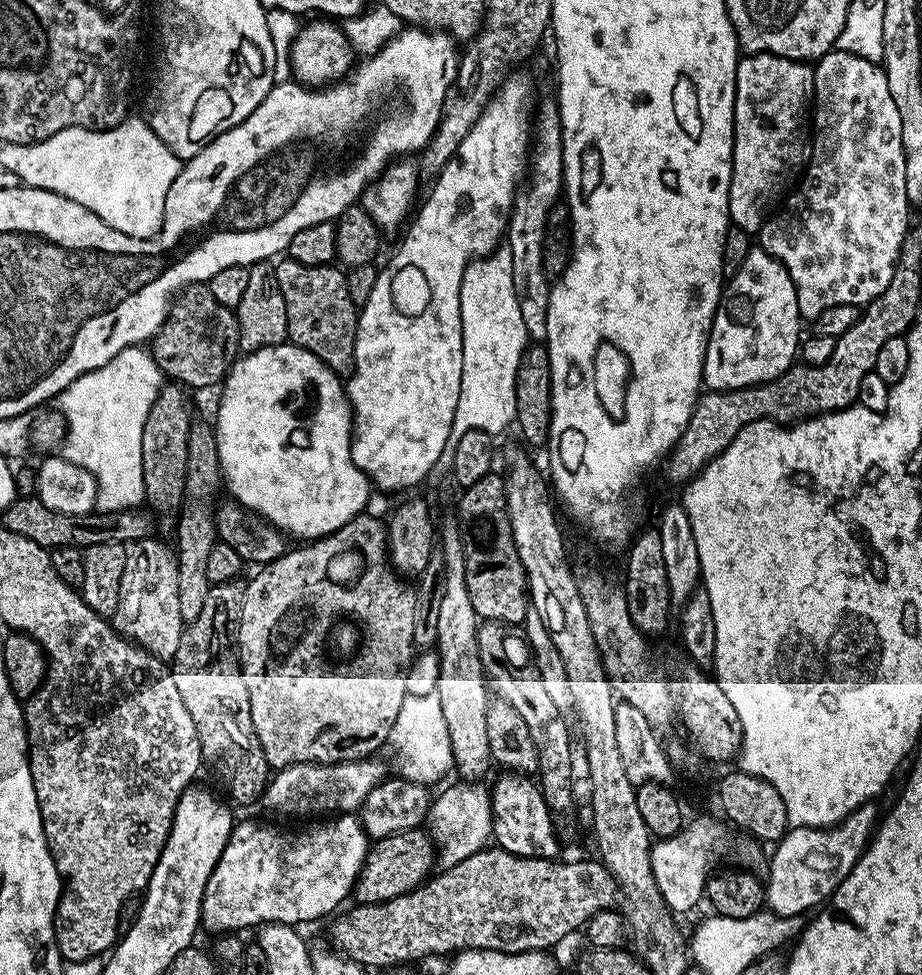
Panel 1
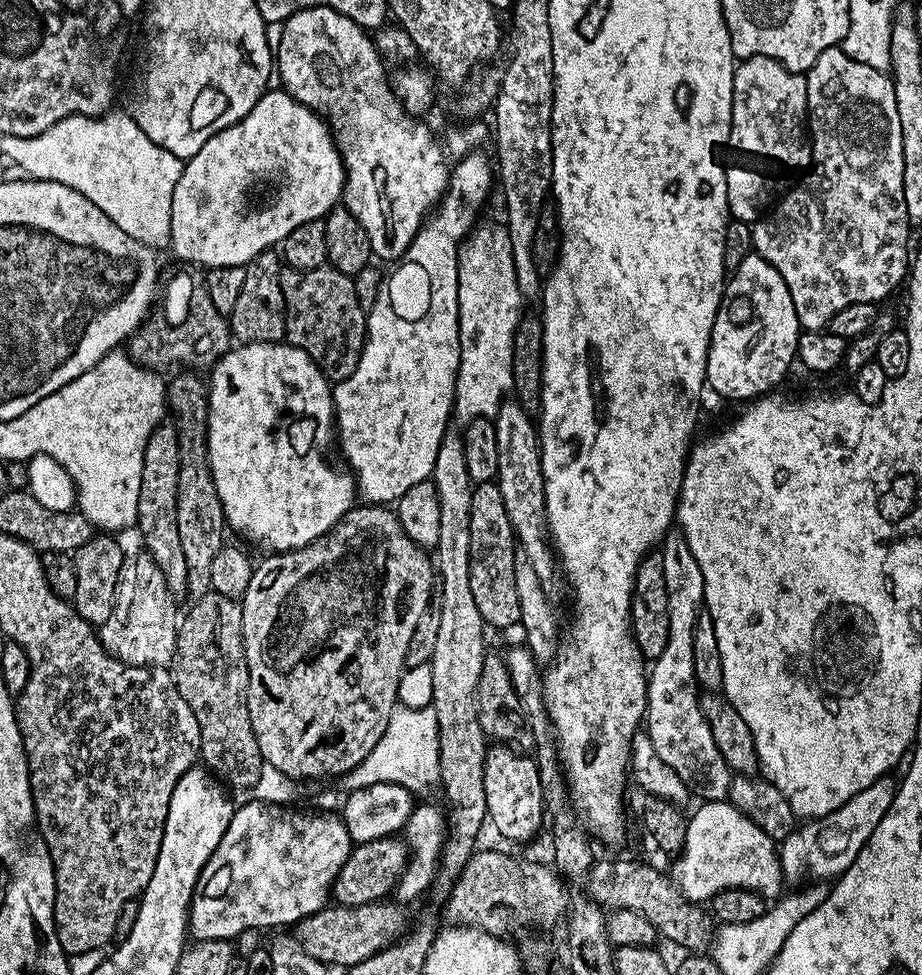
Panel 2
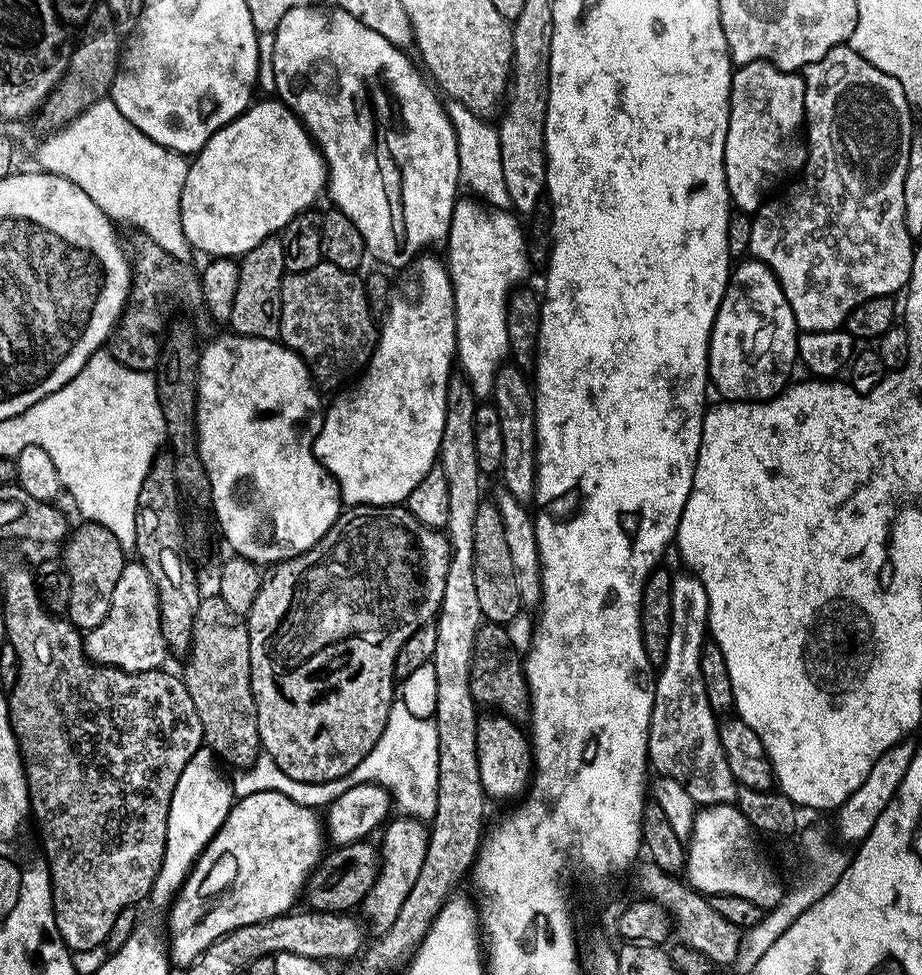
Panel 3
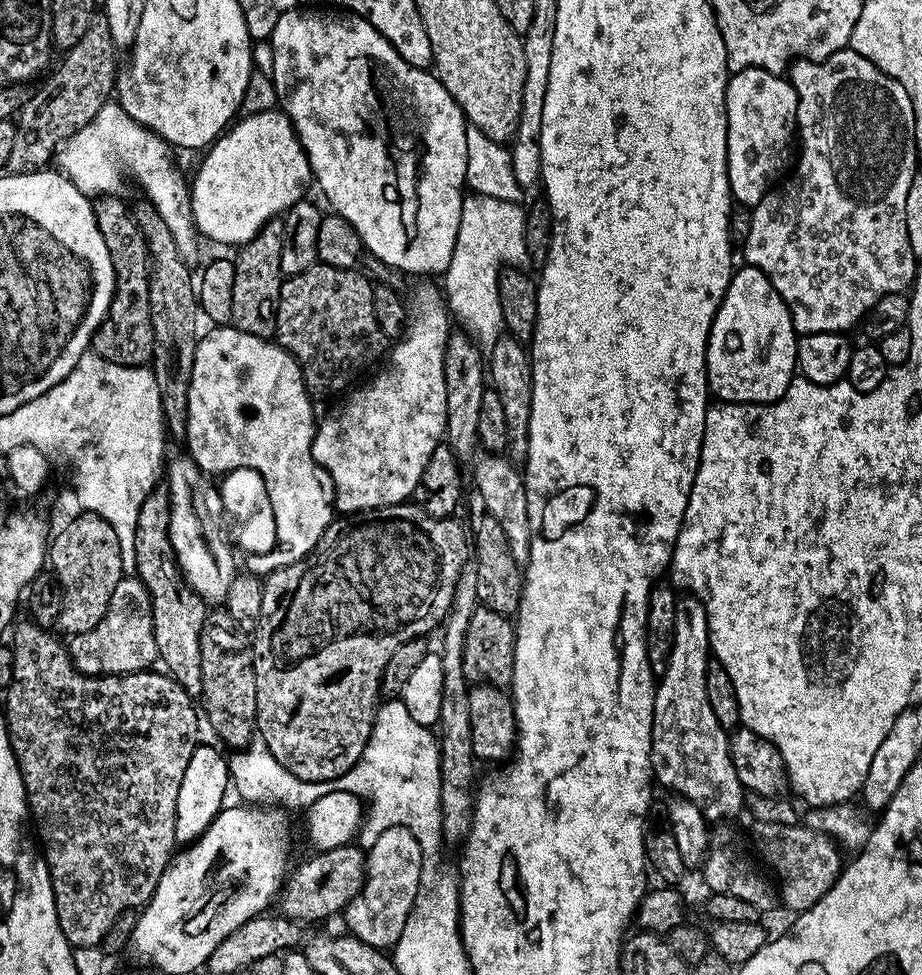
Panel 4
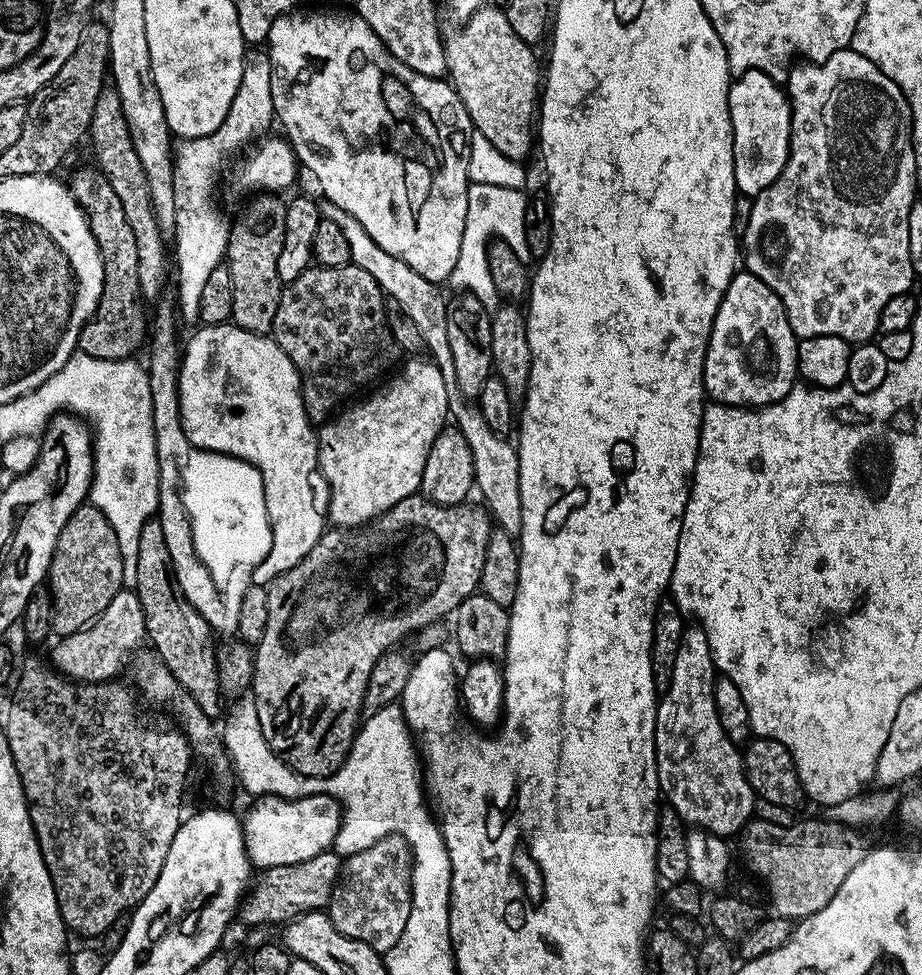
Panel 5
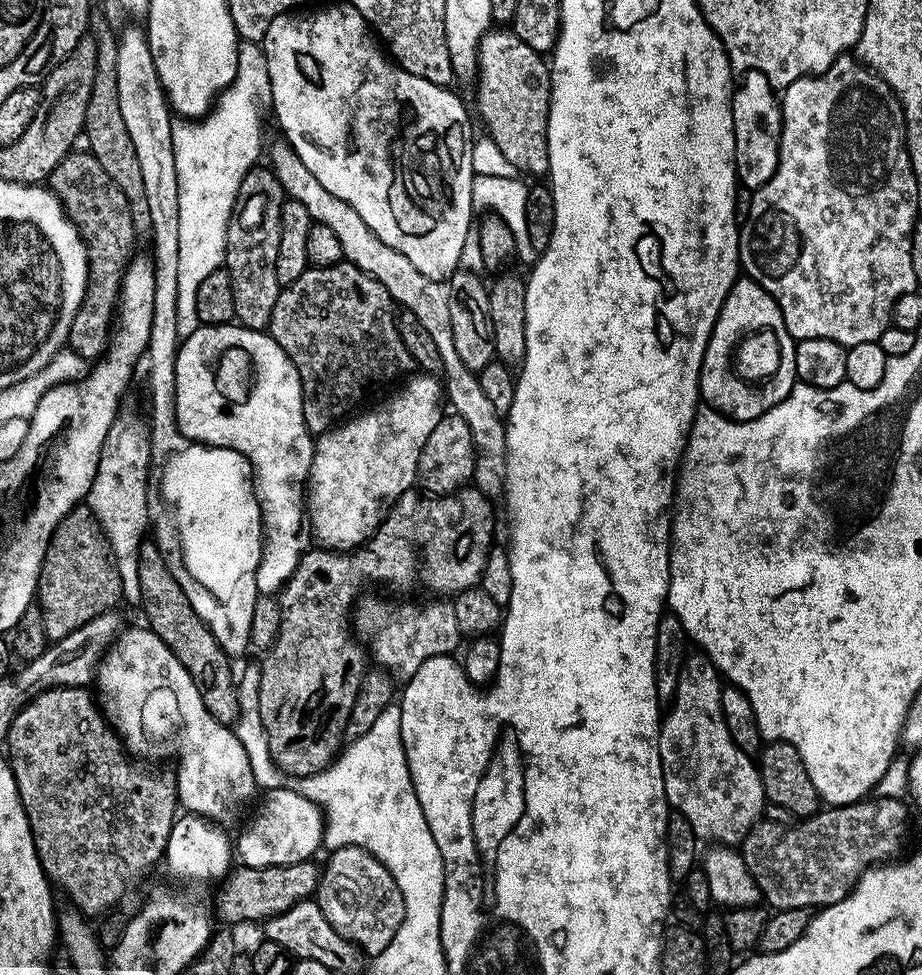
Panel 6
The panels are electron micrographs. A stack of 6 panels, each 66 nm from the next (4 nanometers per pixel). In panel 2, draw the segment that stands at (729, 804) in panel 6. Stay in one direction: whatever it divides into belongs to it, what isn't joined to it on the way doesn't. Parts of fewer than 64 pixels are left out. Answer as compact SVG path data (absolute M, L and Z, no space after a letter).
M679 527L669 528L659 549L662 558L662 570L666 577L666 598L670 598L670 638L666 641L666 650L662 650L662 658L658 658L647 673L648 677L648 710L646 713L646 731L650 742L654 742L654 750L658 758L670 766L682 778L693 797L700 796L701 801L727 800L733 772L726 766L726 758L718 750L714 742L714 734L704 717L702 689L696 682L694 674L694 630L696 617L704 608L704 579L702 569L698 566L698 558L690 554L690 546L686 542Z

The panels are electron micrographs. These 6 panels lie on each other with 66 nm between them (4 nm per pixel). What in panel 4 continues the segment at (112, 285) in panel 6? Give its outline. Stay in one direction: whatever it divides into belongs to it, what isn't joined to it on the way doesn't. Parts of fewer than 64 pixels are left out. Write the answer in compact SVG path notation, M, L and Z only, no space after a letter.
M105 194L94 204L98 230L102 230L102 238L106 238L106 250L110 250L110 262L114 262L116 296L112 299L112 309L108 311L108 319L94 334L90 348L91 351L115 364L142 368L151 365L154 350L148 305L150 261L144 236L138 230L129 205L127 203L124 205L120 198L116 194Z

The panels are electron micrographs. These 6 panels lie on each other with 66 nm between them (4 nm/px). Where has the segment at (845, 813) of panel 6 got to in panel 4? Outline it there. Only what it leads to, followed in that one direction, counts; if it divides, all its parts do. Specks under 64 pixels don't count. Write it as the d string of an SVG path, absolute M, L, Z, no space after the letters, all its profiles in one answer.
M756 822L751 826L756 852L772 867L771 875L778 885L779 903L784 908L793 908L796 914L802 913L813 908L836 885L842 871L842 848L831 836L805 828L803 823L782 826L774 822Z

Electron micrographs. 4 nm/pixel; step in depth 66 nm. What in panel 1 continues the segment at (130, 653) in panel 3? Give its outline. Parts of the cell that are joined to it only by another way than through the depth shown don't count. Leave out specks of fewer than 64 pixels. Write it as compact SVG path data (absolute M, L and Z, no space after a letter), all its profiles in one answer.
M156 538L133 540L126 547L126 570L122 574L122 586L118 598L118 610L110 617L110 623L125 640L138 648L145 648L150 655L165 662L171 661L178 650L178 642L182 638L186 621L178 610L178 566L171 547L159 544Z

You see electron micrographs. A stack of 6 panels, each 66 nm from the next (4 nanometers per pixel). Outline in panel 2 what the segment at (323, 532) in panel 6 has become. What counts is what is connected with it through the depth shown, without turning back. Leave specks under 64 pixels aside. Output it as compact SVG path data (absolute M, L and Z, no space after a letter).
M473 150L467 155L459 157L455 161L448 177L448 190L440 197L440 203L436 205L434 211L425 219L424 224L418 230L418 234L410 242L410 246L405 250L402 259L395 265L396 268L391 273L387 273L384 285L378 290L378 298L372 308L367 309L368 333L364 339L364 349L358 358L358 366L350 378L335 381L332 390L332 407L334 409L334 436L340 440L340 452L344 455L344 460L349 464L347 467L354 473L356 486L361 497L365 496L367 503L372 506L388 506L399 501L410 486L418 486L418 482L429 479L434 470L434 462L438 458L438 446L442 442L444 433L449 431L451 421L454 416L454 401L456 399L456 375L460 365L460 315L458 314L458 258L460 257L460 245L464 242L464 237L472 231L477 223L476 215L480 212L480 207L488 200L488 191L494 188L494 164L482 154L483 151Z

